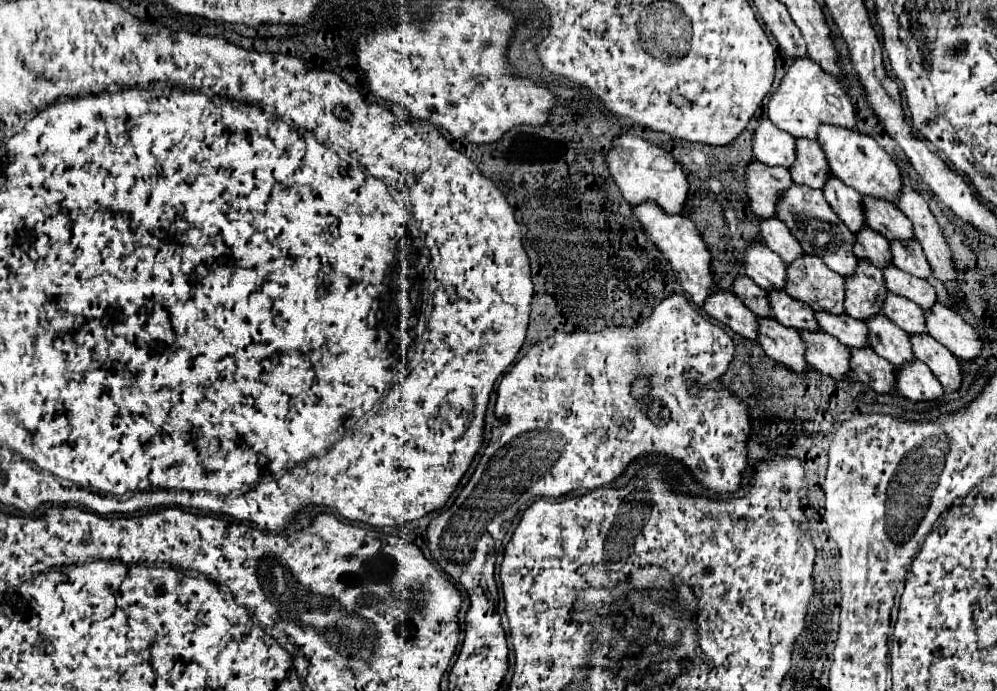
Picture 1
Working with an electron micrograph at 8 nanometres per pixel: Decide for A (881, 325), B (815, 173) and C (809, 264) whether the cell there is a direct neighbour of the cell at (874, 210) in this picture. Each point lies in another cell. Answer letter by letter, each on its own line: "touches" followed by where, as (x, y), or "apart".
A: apart
B: apart
C: apart

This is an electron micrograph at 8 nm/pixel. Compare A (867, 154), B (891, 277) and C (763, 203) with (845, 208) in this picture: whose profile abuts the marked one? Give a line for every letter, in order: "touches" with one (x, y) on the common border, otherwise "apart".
A: touches (845, 183)
B: apart
C: apart

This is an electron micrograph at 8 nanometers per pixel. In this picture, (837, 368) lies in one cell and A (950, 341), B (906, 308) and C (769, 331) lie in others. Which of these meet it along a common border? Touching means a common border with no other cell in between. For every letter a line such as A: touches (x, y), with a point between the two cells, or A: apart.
A: apart
B: apart
C: touches (805, 348)

